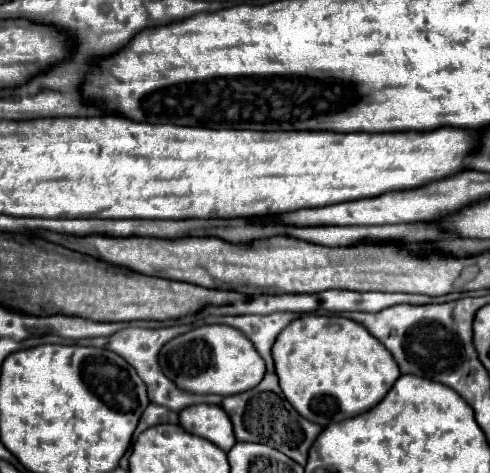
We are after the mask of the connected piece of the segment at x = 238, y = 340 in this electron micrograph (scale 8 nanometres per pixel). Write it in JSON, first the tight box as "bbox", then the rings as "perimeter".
{"bbox":[159,324,265,394],"perimeter":[[[207,324],[175,336],[161,348],[159,366],[177,388],[191,394],[239,394],[255,388],[265,374],[265,362],[253,342],[237,328],[225,324]]]}

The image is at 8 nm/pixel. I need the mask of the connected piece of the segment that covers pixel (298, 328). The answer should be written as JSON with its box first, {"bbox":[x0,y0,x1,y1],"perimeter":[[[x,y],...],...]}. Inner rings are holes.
{"bbox":[271,314,401,426],"perimeter":[[[307,314],[293,320],[277,336],[271,352],[289,404],[319,426],[341,422],[373,408],[401,374],[391,352],[365,326],[343,316]]]}

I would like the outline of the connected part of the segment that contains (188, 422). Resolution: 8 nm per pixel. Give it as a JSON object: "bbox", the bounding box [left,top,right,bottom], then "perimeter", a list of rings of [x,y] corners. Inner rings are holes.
{"bbox":[179,404,237,450],"perimeter":[[[197,404],[179,412],[181,426],[195,436],[201,436],[221,450],[229,450],[237,440],[233,436],[233,426],[229,416],[223,412],[221,406],[215,404]]]}

